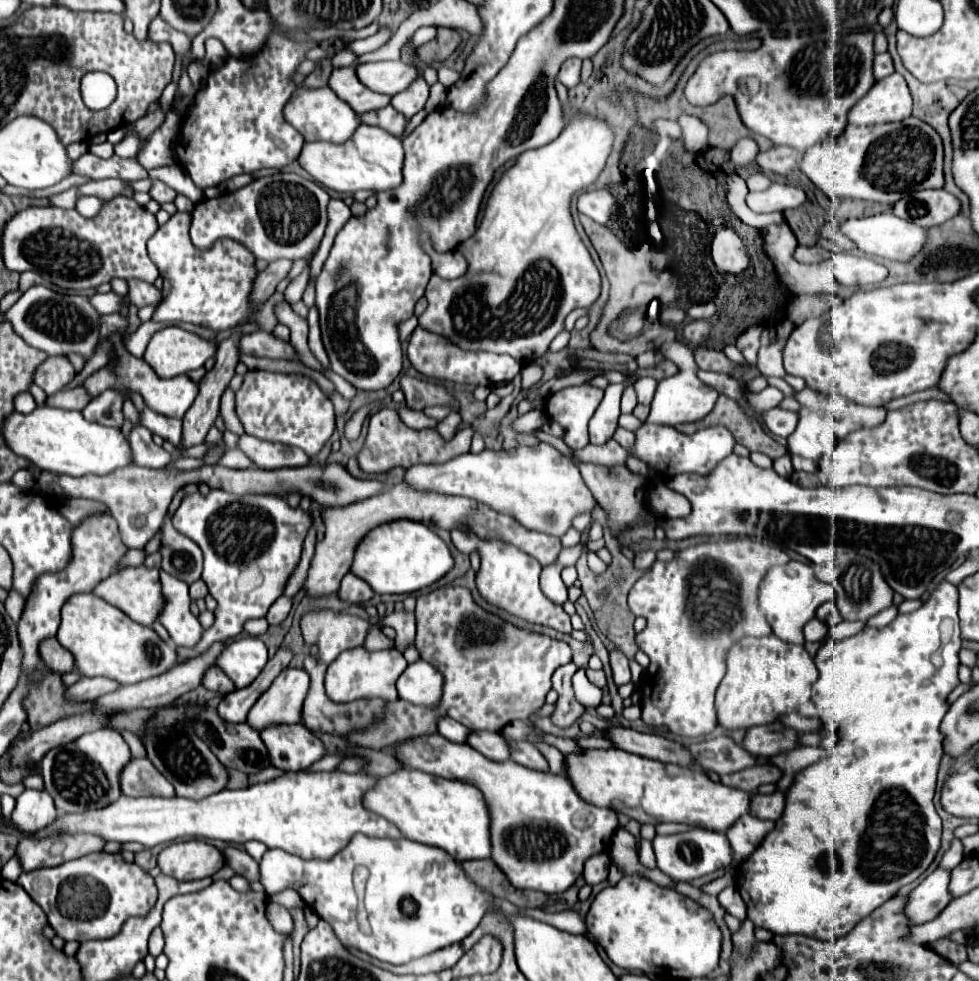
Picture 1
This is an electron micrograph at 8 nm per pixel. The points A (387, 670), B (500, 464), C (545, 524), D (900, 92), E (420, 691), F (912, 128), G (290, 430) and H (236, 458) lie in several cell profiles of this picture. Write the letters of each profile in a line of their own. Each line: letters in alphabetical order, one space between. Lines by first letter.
A
B C
D
E
F
G
H

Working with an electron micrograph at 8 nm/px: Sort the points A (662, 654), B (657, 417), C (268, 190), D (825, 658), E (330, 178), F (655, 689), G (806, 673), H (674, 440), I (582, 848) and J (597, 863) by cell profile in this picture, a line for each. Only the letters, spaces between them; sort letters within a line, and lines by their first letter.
A F
B
C
D
E
G
H
I
J

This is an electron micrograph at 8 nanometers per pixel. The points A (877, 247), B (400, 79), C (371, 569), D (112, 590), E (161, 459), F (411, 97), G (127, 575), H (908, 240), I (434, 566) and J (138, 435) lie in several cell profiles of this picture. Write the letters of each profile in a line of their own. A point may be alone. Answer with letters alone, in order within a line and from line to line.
A H
B
C I
D G
E J
F

